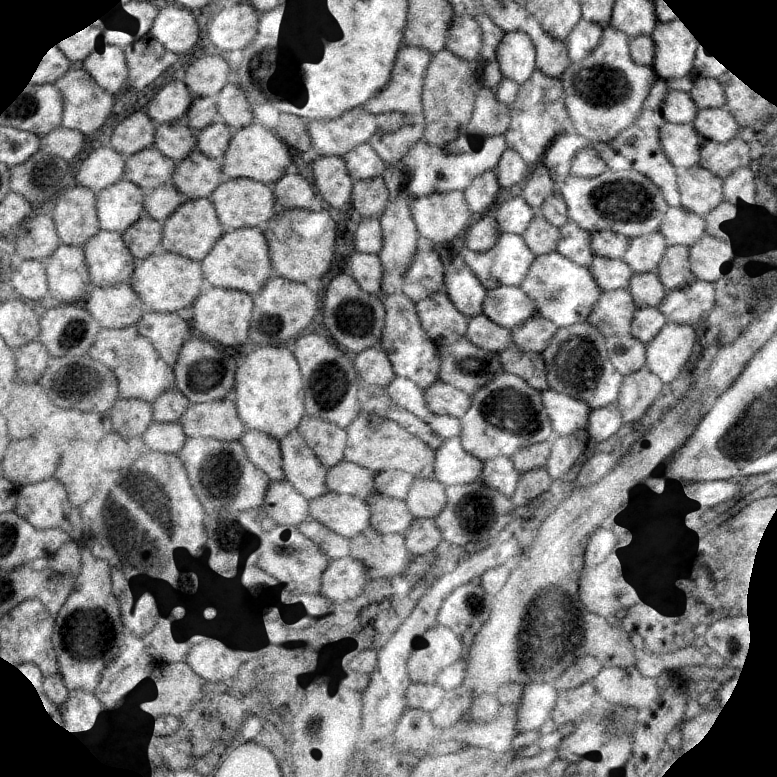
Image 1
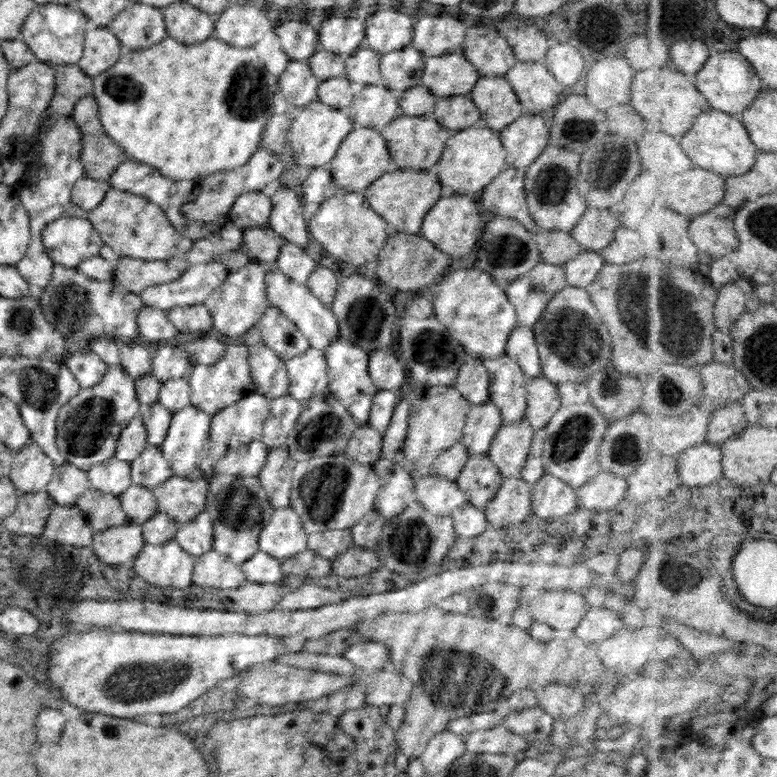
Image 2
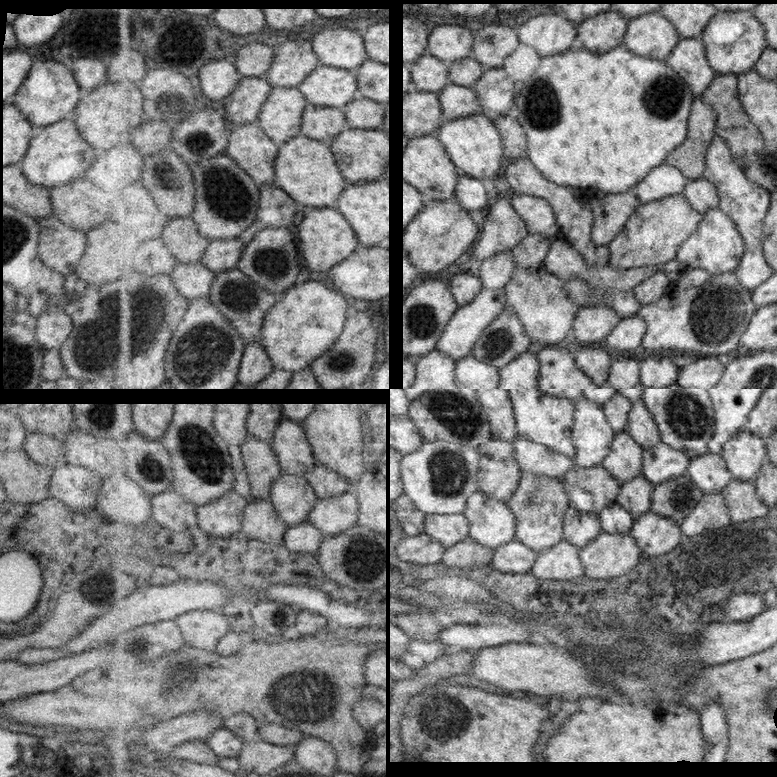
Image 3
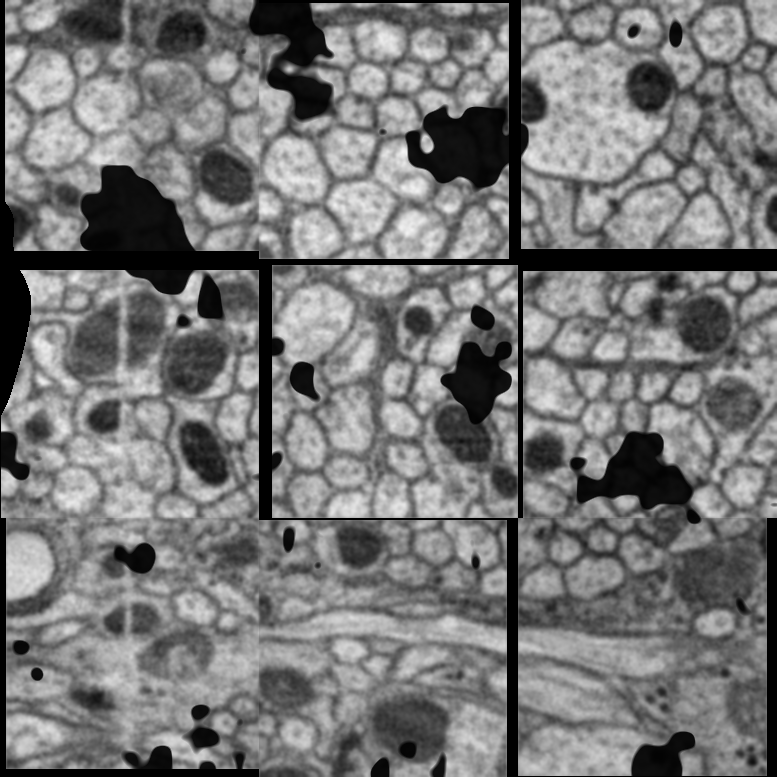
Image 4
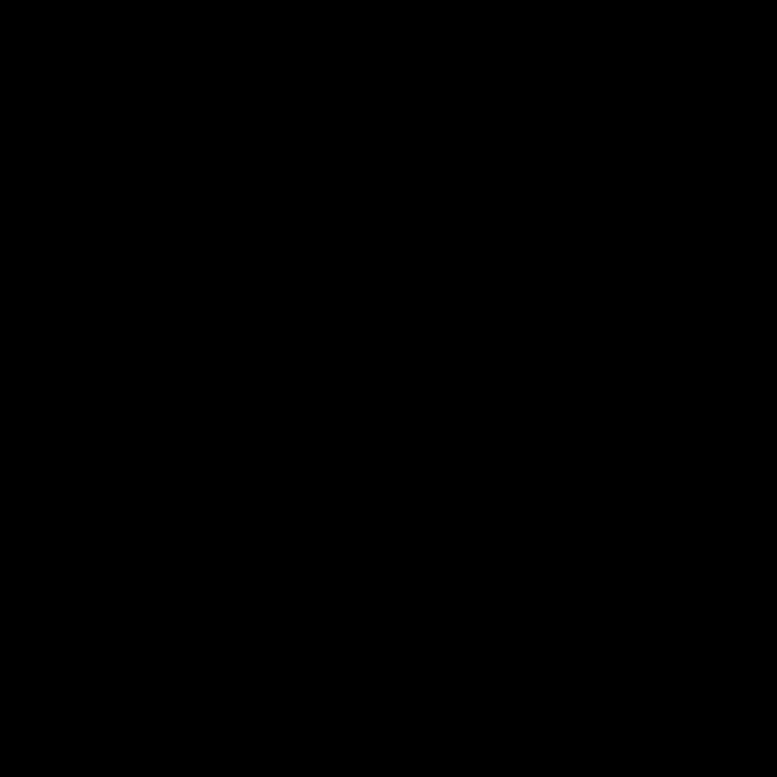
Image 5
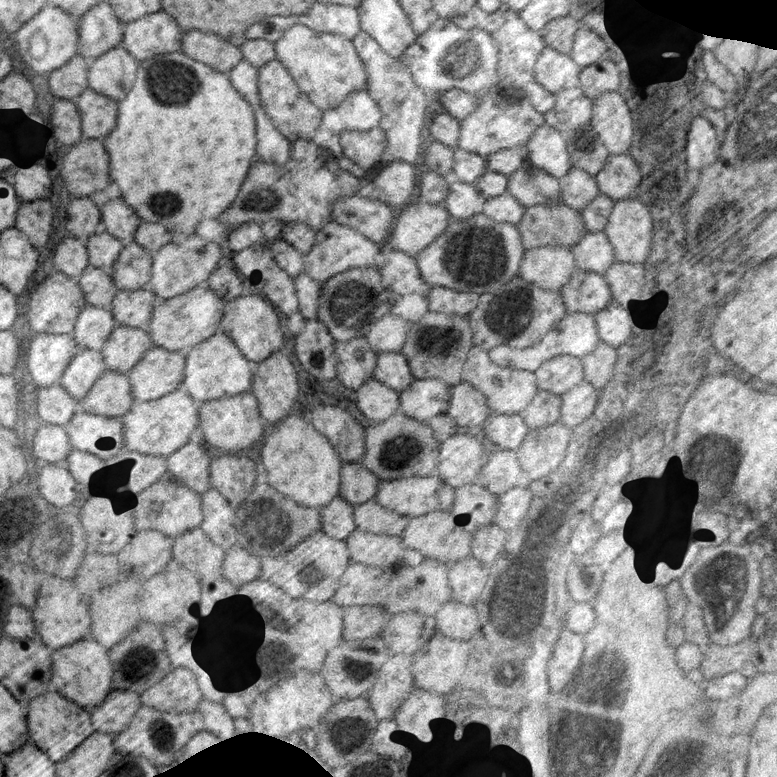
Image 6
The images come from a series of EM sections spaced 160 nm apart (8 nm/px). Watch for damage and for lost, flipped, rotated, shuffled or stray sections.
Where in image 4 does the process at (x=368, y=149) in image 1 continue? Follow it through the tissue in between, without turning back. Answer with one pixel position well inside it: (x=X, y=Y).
(x=527, y=208)

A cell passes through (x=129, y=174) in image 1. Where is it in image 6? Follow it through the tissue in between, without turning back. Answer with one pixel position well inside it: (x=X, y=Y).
(x=92, y=327)

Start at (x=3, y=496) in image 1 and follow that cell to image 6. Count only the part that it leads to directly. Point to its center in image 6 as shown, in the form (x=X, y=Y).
(x=118, y=710)

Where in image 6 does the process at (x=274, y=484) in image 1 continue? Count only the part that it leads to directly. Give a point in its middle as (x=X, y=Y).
(x=384, y=548)

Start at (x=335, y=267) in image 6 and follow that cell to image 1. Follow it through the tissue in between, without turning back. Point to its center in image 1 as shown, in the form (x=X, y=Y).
(x=442, y=217)

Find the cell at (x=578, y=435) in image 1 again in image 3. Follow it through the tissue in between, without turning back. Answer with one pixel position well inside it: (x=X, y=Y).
(x=469, y=554)

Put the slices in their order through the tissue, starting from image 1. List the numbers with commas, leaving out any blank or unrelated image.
1, 2, 3, 4, 6

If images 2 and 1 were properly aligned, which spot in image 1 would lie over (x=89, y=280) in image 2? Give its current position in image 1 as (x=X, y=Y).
(x=524, y=101)

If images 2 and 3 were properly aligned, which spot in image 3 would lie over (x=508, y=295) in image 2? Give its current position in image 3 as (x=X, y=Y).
(x=270, y=304)

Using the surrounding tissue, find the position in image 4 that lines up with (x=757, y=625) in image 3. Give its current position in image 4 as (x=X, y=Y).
(x=745, y=640)

